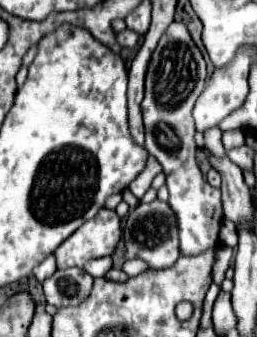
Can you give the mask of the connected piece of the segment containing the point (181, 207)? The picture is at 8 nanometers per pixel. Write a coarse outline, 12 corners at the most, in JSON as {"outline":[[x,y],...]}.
{"outline":[[182,22],[146,72],[144,148],[182,256],[218,244],[222,192],[196,162],[206,62]]}

